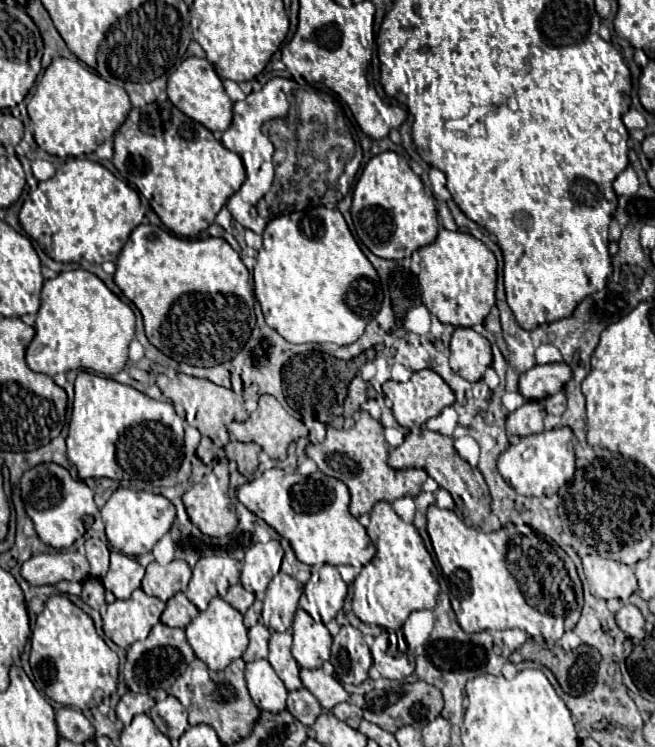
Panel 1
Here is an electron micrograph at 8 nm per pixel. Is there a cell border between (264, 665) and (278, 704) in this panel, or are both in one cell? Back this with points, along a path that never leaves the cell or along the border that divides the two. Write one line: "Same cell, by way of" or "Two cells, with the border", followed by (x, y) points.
Same cell, by way of (275, 701)

